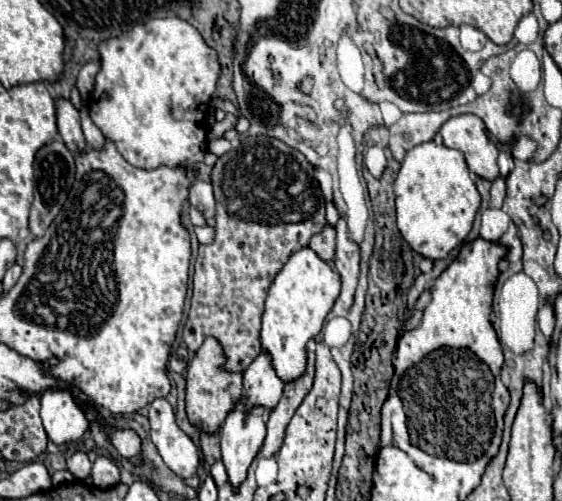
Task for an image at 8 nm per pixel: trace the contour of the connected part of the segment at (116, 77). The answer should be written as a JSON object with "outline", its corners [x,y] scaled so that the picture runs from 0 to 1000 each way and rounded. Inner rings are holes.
{"outline":[[[320,34],[267,38],[235,54],[228,66],[174,86],[178,142],[171,150],[171,174],[157,198],[160,238],[181,261],[181,269],[206,289],[214,309],[249,337],[278,333],[327,333],[342,337],[367,309],[367,222],[377,202],[391,158],[391,126],[384,102],[363,86],[363,74],[349,54]]]}

